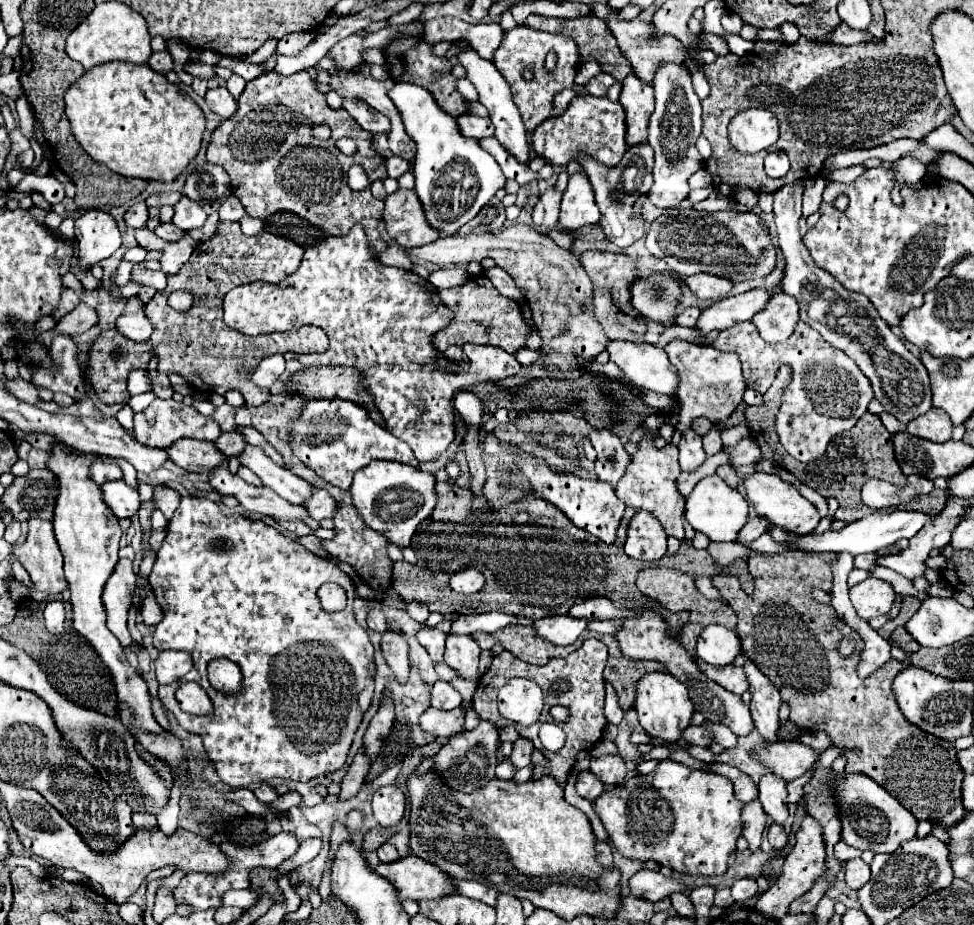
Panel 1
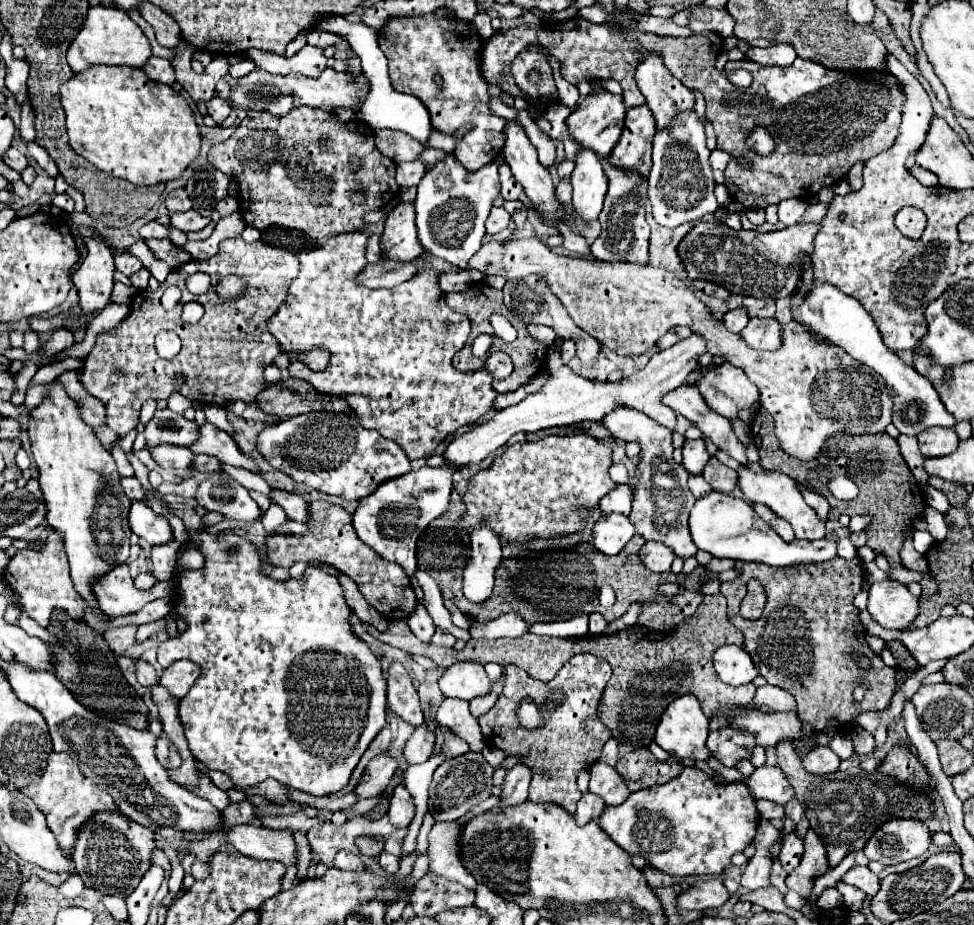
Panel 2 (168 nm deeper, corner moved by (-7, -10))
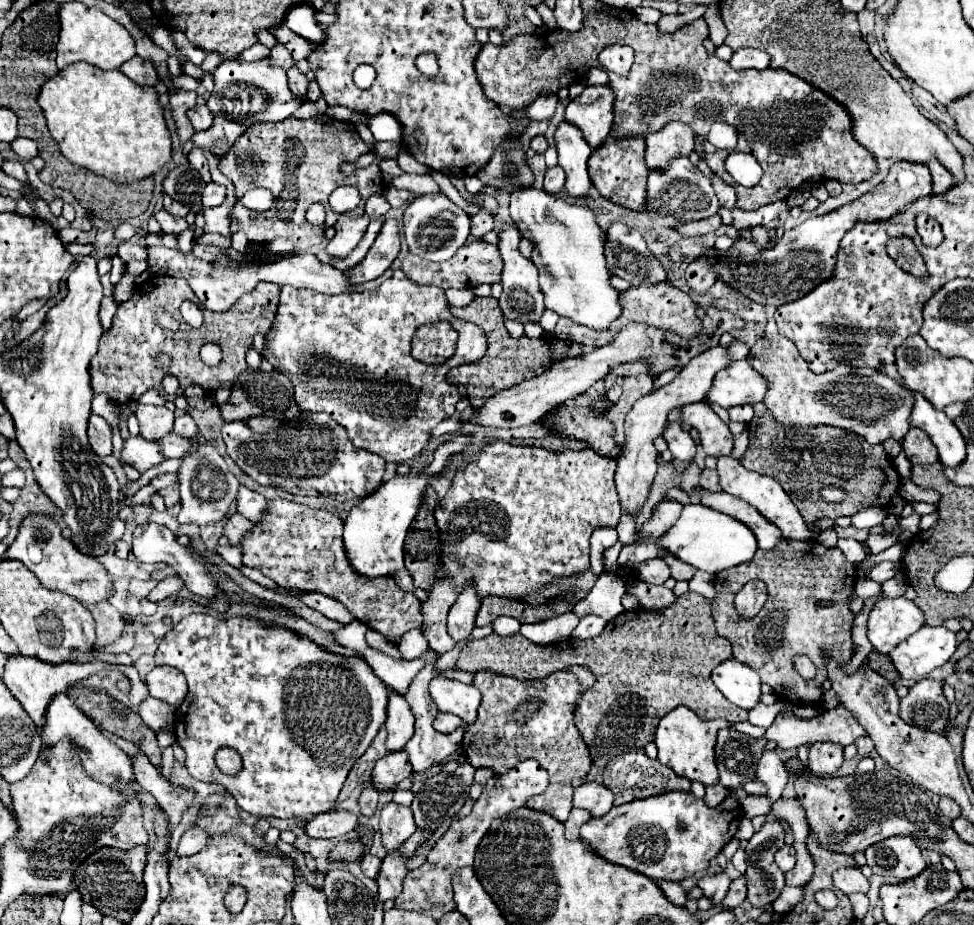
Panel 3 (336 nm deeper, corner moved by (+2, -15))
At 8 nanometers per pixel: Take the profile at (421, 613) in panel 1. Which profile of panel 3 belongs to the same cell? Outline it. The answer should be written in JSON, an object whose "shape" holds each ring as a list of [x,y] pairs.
{"shape":[[[409,630],[401,642],[399,642],[399,652],[405,660],[415,660],[419,658],[423,652],[427,652],[427,640],[421,634],[421,630]]]}

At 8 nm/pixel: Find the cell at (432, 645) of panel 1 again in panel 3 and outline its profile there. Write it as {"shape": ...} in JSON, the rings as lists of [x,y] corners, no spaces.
{"shape":[[[487,440],[487,446],[475,460],[457,468],[451,488],[433,512],[441,538],[439,562],[445,574],[437,576],[423,604],[423,636],[427,638],[429,648],[443,654],[455,646],[445,630],[447,612],[451,610],[451,604],[455,604],[455,588],[461,590],[471,580],[475,580],[475,592],[479,592],[479,598],[501,596],[523,600],[525,594],[531,594],[557,578],[571,578],[585,572],[589,568],[591,532],[601,526],[617,526],[619,522],[619,498],[613,474],[615,460],[603,458],[591,448],[579,452],[549,452],[543,448],[511,446],[503,440]]]}

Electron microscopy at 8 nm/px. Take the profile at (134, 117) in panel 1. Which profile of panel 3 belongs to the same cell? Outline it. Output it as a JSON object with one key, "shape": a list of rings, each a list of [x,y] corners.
{"shape":[[[75,62],[41,86],[37,102],[61,154],[99,176],[131,184],[171,162],[171,138],[155,88],[139,86],[119,70],[105,72],[87,62]]]}

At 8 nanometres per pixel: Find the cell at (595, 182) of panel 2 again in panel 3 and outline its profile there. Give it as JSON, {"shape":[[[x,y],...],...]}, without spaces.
{"shape":[[[565,120],[555,130],[555,146],[559,152],[559,166],[567,174],[565,190],[569,196],[579,198],[587,194],[591,188],[591,180],[587,174],[587,160],[591,156],[589,144],[583,140],[583,134]]]}

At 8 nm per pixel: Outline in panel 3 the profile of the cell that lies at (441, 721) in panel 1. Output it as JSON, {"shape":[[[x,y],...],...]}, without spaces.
{"shape":[[[405,750],[391,752],[381,760],[377,760],[371,772],[371,782],[379,792],[393,792],[395,786],[409,774],[411,774],[411,764],[407,760]]]}

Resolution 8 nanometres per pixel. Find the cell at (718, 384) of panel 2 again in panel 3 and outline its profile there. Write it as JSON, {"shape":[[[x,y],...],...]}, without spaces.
{"shape":[[[747,358],[731,362],[727,368],[717,372],[713,386],[707,394],[707,402],[715,402],[723,408],[739,406],[739,404],[755,404],[763,402],[767,394],[767,380],[751,368]]]}

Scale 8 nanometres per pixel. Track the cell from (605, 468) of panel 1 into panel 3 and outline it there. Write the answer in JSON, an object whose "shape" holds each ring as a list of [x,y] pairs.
{"shape":[[[597,528],[591,534],[591,570],[595,576],[605,574],[603,568],[603,552],[617,544],[617,530],[615,528]]]}

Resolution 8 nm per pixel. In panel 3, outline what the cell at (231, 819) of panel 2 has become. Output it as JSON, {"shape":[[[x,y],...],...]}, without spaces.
{"shape":[[[189,828],[177,846],[177,856],[193,856],[195,852],[199,852],[205,844],[207,844],[207,834],[201,828]]]}

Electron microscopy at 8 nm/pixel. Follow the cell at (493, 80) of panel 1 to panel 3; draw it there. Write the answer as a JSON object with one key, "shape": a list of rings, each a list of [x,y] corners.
{"shape":[[[523,188],[515,190],[511,194],[511,218],[517,224],[523,238],[533,242],[533,248],[537,254],[531,254],[531,262],[539,270],[539,290],[545,296],[545,306],[559,316],[571,318],[575,324],[595,328],[595,330],[607,330],[613,320],[621,316],[621,304],[619,304],[619,290],[609,284],[611,272],[607,270],[603,248],[605,248],[605,232],[595,220],[595,214],[587,206],[569,204],[559,196],[547,194],[545,190],[535,188]]]}

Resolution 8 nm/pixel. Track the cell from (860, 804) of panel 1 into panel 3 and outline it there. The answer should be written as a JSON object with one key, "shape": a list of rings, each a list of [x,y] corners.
{"shape":[[[893,836],[881,840],[879,844],[873,844],[865,850],[865,858],[873,874],[899,880],[911,880],[927,868],[921,848],[909,836]]]}

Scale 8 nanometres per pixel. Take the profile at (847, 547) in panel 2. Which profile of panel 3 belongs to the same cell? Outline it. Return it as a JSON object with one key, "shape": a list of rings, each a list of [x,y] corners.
{"shape":[[[827,528],[827,530],[823,530],[821,536],[817,538],[817,542],[823,544],[825,548],[835,548],[835,544],[837,544],[837,532],[835,532],[835,528]]]}

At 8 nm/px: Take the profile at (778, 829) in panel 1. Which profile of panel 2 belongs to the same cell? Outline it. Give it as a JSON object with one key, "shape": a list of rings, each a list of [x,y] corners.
{"shape":[[[794,831],[788,833],[788,835],[784,835],[784,839],[782,839],[782,843],[780,843],[780,855],[778,855],[778,859],[780,859],[782,867],[784,867],[788,873],[798,867],[802,853],[804,853],[802,839],[800,839]]]}

